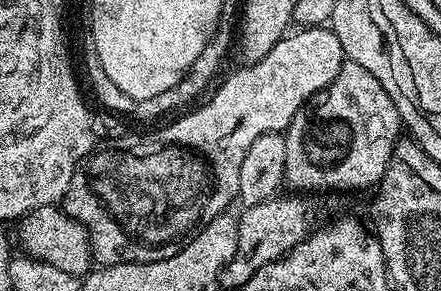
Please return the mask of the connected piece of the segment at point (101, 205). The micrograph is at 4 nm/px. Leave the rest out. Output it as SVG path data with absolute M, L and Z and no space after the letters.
M306 26L294 31L276 42L264 58L236 69L207 104L191 107L182 114L187 116L179 115L174 118L179 120L159 132L99 143L79 162L64 207L88 230L90 249L99 265L147 264L172 258L196 232L238 200L240 165L248 146L260 134L285 133L296 110L330 85L344 63L340 38L333 28Z

